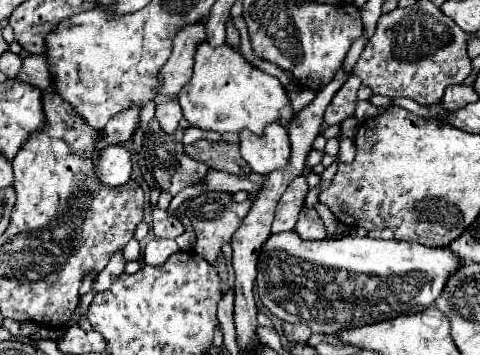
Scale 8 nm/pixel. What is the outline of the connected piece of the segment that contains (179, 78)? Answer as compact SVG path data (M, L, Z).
M195 23L183 27L173 39L173 53L161 69L161 95L177 95L179 89L191 79L193 73L193 53L199 43L205 41L205 25Z

